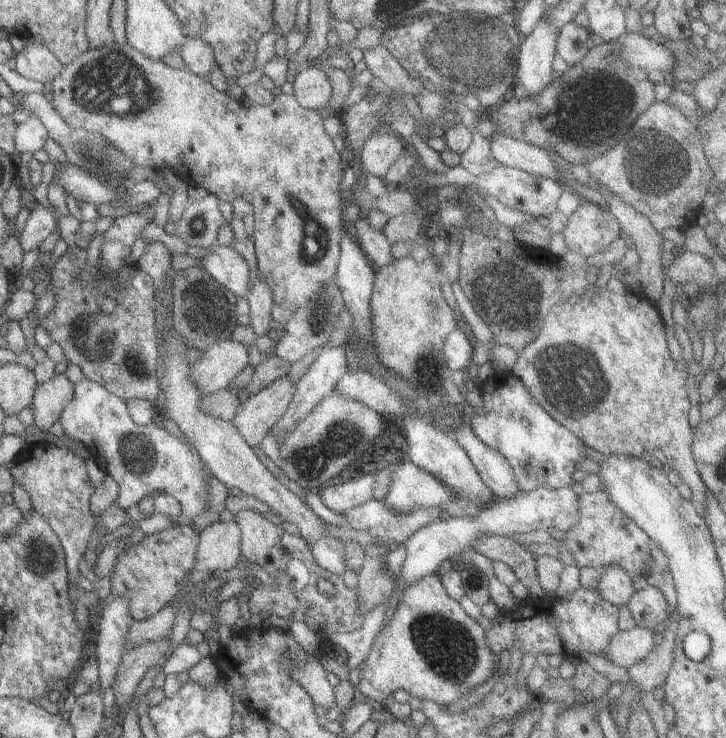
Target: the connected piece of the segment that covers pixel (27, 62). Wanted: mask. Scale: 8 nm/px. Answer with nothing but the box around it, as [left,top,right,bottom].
[14,40,64,84]

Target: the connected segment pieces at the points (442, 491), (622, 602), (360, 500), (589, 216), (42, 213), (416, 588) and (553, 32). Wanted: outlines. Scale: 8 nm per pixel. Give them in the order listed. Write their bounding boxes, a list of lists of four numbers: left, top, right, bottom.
[[383,459,456,514],[597,565,637,608],[319,471,379,515],[562,199,621,258],[17,205,58,252],[356,573,499,706],[516,18,560,97]]

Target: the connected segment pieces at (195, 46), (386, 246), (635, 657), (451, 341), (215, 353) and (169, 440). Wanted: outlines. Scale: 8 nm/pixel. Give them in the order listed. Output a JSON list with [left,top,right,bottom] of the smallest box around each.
[[177,36,219,76],[354,216,394,268],[604,625,655,668],[442,328,473,372],[190,339,248,396],[58,379,212,519]]

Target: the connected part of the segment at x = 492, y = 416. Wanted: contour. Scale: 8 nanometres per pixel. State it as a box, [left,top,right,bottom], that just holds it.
[469,371,587,492]

